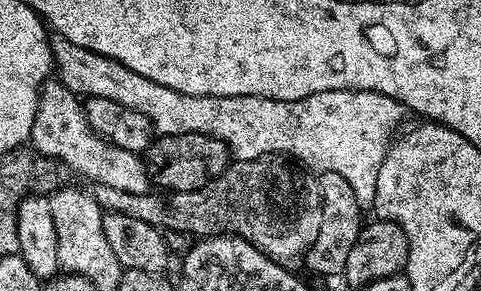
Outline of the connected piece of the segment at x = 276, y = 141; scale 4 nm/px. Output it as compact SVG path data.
M55 36L52 43L57 80L61 81L64 87L68 87L68 91L78 94L79 98L112 99L112 103L120 103L132 111L140 111L154 125L155 134L163 137L185 133L212 135L230 148L230 156L234 161L251 161L271 155L285 155L301 163L307 170L317 171L319 174L339 173L344 175L344 179L348 179L352 191L356 191L356 199L363 207L373 206L376 175L384 163L386 152L390 150L391 141L403 128L402 120L408 117L406 106L401 105L396 99L376 91L359 89L320 91L316 95L308 95L304 99L295 101L277 101L267 97L184 95L180 91L172 91L172 87L152 83L152 79L144 75L136 75L136 71L124 67L124 63L116 59L87 49L79 49L76 43L63 37Z

